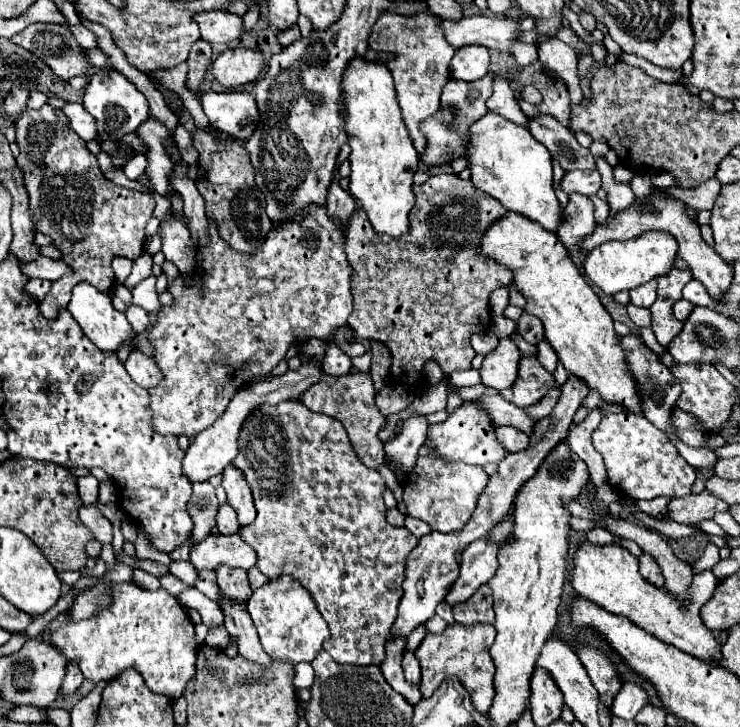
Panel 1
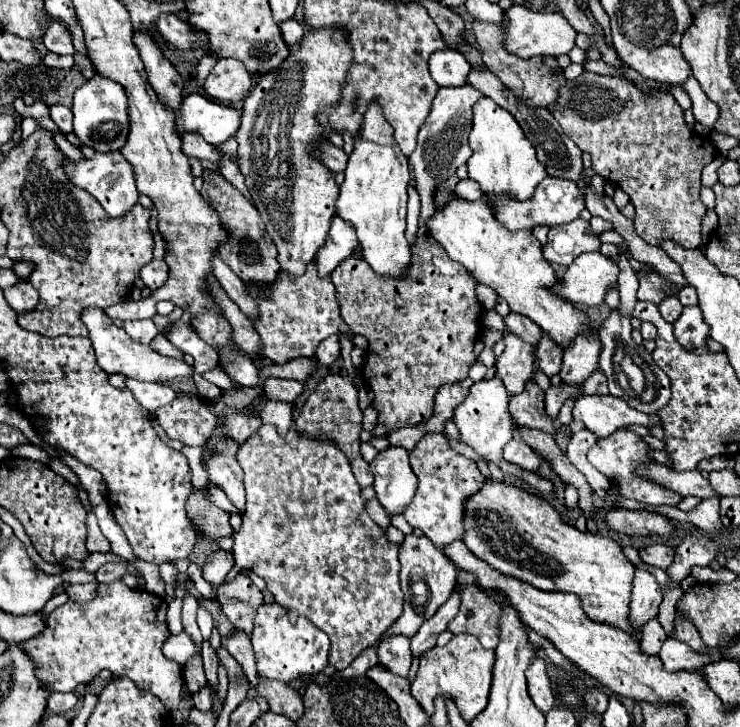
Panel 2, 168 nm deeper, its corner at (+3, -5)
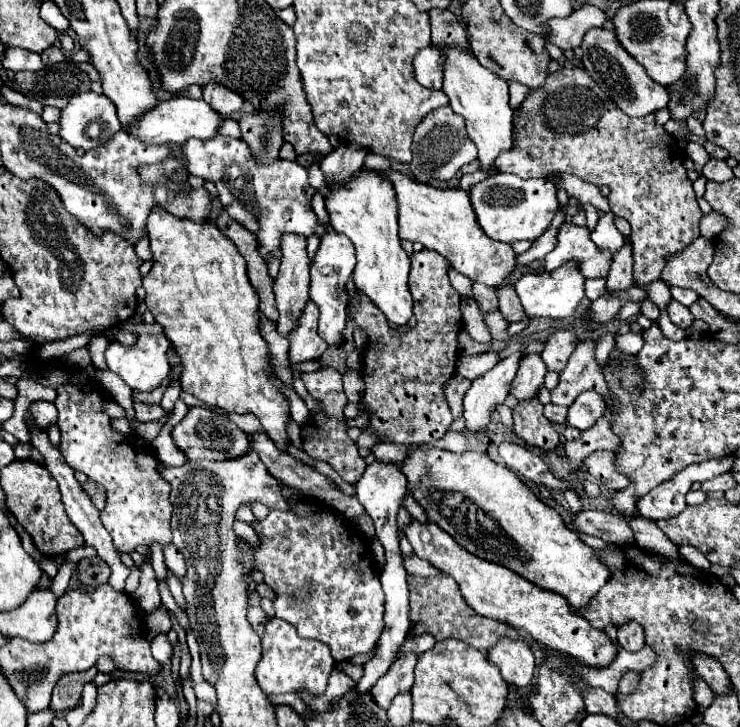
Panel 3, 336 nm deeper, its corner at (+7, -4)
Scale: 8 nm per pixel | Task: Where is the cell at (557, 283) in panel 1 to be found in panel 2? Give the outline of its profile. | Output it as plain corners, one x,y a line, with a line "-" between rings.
456,197
426,221
426,229
428,235
446,249
452,261
458,261
478,283
492,287
514,313
536,321
542,331
548,333
552,341
562,343
564,349
570,347
576,335
588,329
584,325
588,317
582,311
544,291
544,283
552,283
556,275
550,263
544,259
542,245
536,241
536,237
530,231
518,231
516,235
504,231
504,227
496,223
486,199
464,201

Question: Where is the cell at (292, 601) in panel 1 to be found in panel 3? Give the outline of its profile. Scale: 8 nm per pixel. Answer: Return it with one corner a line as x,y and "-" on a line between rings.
268,618
262,636
262,660
256,666
256,680
266,694
296,692
298,688
308,688
312,694
322,694
326,682
334,670
334,658
328,646
312,640
300,638
296,628
280,618

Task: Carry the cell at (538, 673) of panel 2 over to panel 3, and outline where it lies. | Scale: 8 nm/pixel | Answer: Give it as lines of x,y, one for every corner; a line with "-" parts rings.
504,638
488,650
488,660
500,668
500,674
506,682
512,682
518,688
526,688
534,680
536,660
524,642
512,642

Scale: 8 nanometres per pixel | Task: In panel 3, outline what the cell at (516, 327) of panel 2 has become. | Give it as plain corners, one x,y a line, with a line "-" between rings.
500,286
496,290
498,300
500,300
500,314
504,320
508,322
520,322
520,320
528,320
524,318
524,310
520,310
520,300
516,298
516,292
512,286

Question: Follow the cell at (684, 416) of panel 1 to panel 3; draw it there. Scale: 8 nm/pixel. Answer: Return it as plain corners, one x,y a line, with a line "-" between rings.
582,392
568,408
568,424
578,430
590,430
596,420
604,418
608,406
606,400
596,392

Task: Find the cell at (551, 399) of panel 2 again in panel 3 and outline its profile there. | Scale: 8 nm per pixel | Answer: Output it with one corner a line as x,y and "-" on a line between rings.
586,340
576,346
572,352
564,372
560,374
558,386
552,390
552,402
560,406
570,406
578,394
586,390
594,390
602,394
606,400
612,400
612,390
608,390
608,384
604,382
604,374
600,374
600,368
594,360
594,348
596,342

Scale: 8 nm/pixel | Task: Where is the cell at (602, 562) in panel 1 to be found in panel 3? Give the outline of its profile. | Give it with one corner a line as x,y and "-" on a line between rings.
416,448
404,460
402,470
408,478
408,492
412,490
412,496
424,506
428,518
436,522
442,530
446,530
462,548
466,548
482,560
510,568
512,572
524,576
526,580
544,590
564,596
574,608
588,606
588,602
592,602
598,590
612,576
608,566
604,566
604,562
598,562
596,552
580,540
580,534
576,530
566,528
564,520
554,508
538,500
536,494
510,468
492,462
486,454
454,454
440,448

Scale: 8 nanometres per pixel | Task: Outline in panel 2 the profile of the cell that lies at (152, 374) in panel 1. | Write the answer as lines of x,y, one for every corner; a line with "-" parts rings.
126,379
126,387
132,391
134,399
150,413
168,405
176,397
172,387
168,387
168,385
154,385
154,383
142,383
142,381

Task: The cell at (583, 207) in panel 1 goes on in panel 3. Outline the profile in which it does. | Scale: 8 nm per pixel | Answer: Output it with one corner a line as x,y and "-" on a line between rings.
564,222
556,234
556,248
544,258
544,268
552,272
568,260
578,260
580,270
586,278
600,278
600,276
608,276
612,254
600,250
590,240
588,228
576,226
572,222

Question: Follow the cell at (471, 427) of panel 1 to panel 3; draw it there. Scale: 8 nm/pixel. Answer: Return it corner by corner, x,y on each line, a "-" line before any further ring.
524,350
510,354
508,358
500,360
492,370
472,382
470,390
464,396
464,418
468,432
476,434
496,422
494,414
498,412
498,406
504,404
510,392
510,382
514,380
522,354

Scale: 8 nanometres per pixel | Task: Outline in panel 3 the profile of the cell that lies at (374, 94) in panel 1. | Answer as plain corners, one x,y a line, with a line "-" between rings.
360,168
346,182
338,182
330,188
326,196
326,210
330,216
330,226
346,234
356,248
356,268
354,286
358,292
366,294
384,316
404,326
412,316
412,294
408,290
410,256
400,246
398,238
398,206
394,196
394,186
378,170

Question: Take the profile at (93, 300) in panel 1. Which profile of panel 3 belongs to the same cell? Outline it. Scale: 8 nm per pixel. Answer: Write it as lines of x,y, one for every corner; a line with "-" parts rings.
140,334
134,346
120,346
120,342
110,342
110,346
106,348
106,366
114,374
118,374
132,390
150,392
168,376
168,370
170,370
170,364
166,358
168,348
170,348
170,342
166,336

